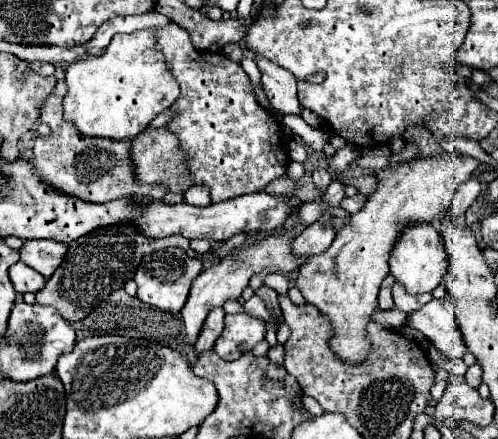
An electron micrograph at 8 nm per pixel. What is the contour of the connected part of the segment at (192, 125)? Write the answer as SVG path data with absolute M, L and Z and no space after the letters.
M168 23L166 27L158 29L158 49L164 53L166 63L172 69L182 89L178 101L172 105L172 109L178 109L180 113L174 119L170 119L166 127L178 135L180 145L188 155L186 165L192 171L194 183L210 185L212 203L262 191L272 179L286 173L286 165L288 165L286 137L282 135L276 117L270 115L264 107L260 107L260 103L256 101L256 95L252 93L254 87L240 63L228 59L224 53L194 49L188 31L174 23Z

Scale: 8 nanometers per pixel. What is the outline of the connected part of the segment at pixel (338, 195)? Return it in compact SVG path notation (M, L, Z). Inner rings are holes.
M332 181L330 187L328 187L328 191L326 191L326 203L330 207L340 205L340 201L344 199L344 189L346 189L346 185L342 181Z

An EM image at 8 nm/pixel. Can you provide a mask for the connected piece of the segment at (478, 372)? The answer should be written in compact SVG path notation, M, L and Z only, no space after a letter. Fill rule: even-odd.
M472 365L468 371L466 371L466 383L472 385L474 389L478 389L478 385L482 383L482 367L480 365Z

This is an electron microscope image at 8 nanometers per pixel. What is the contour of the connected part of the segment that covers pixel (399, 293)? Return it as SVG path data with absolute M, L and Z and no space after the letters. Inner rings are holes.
M394 283L394 285L392 285L392 297L394 297L394 303L398 305L398 309L404 311L404 313L416 311L418 307L424 307L424 303L432 301L432 293L410 295L400 283Z

